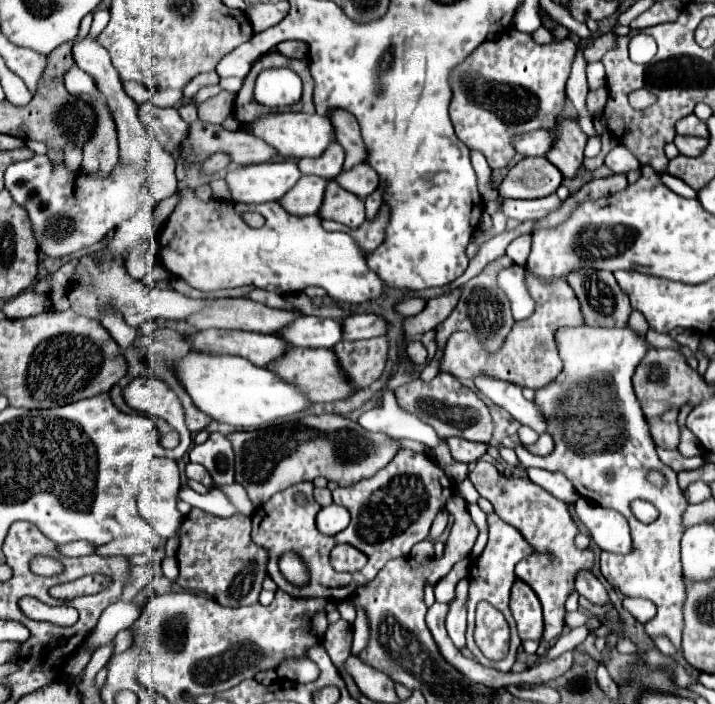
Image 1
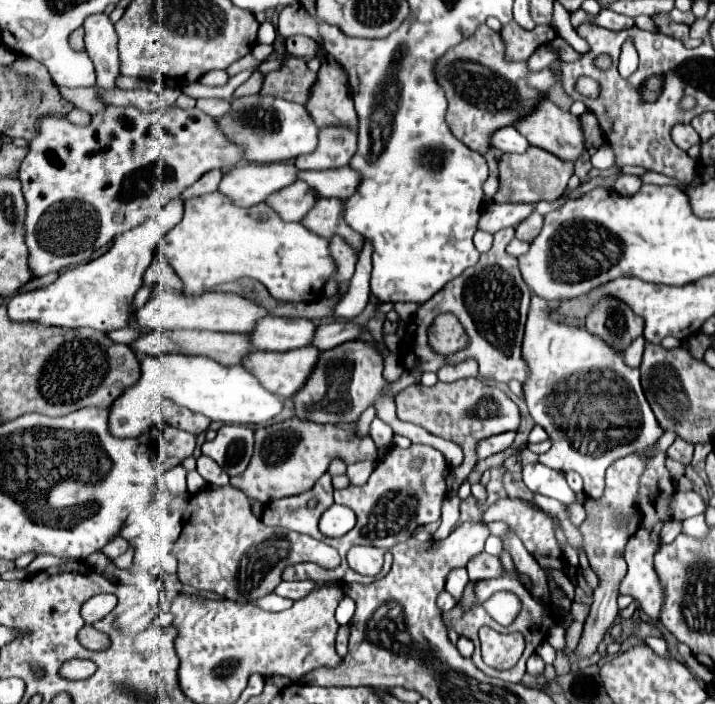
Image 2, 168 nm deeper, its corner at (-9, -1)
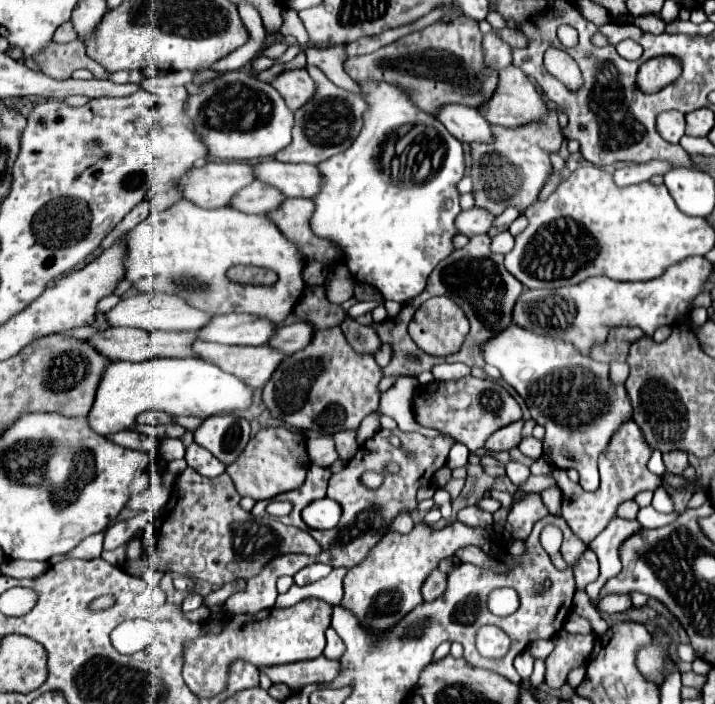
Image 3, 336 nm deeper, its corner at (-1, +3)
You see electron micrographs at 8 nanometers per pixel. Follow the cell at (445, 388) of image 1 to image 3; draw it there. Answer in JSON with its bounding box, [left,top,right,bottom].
[413,375,523,447]

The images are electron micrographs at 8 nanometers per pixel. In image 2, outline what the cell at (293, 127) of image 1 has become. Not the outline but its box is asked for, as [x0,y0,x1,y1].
[217,95,317,163]

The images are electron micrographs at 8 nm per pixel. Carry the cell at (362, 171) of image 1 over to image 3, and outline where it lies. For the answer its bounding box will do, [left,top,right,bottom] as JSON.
[253,159,321,197]

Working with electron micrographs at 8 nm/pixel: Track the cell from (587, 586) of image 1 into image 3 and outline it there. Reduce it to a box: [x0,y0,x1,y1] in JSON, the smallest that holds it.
[505,461,529,485]

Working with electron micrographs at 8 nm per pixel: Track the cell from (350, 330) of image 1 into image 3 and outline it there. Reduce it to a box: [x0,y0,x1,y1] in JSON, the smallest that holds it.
[269,321,313,355]

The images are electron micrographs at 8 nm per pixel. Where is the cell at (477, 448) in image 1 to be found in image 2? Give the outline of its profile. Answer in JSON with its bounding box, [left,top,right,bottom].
[477,431,515,459]

